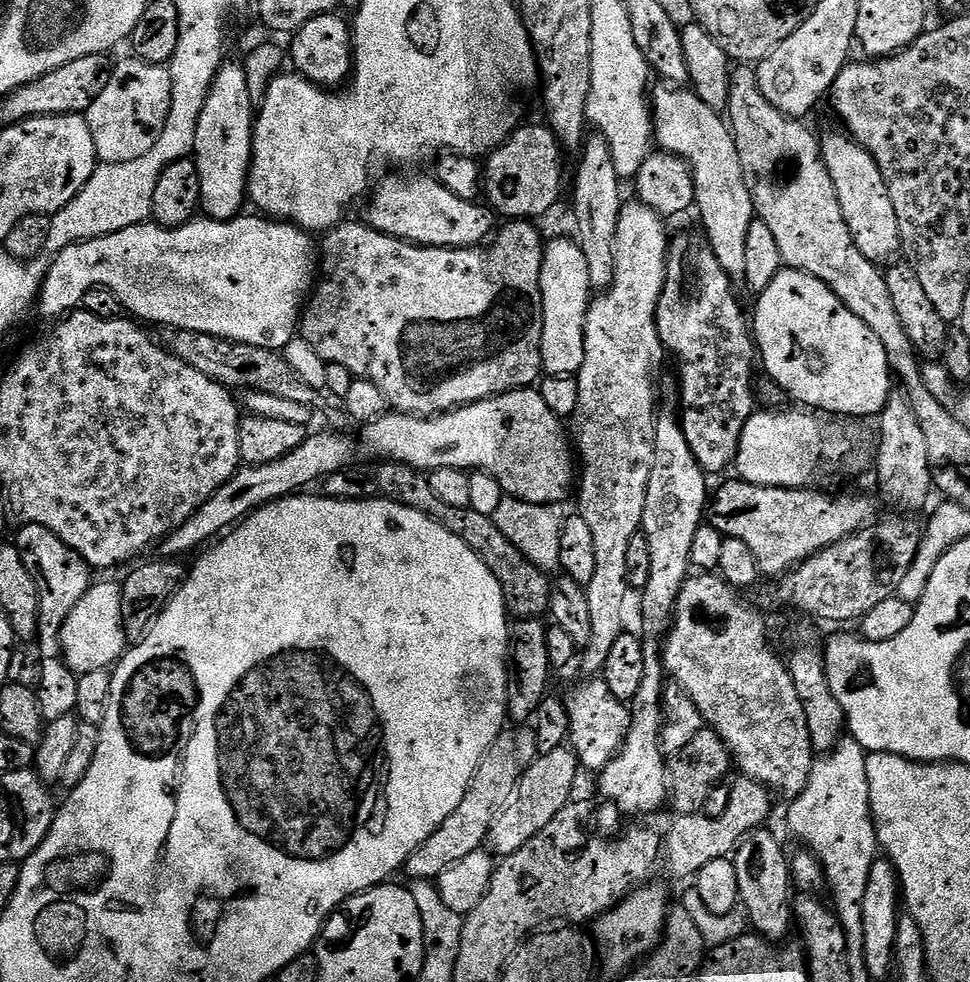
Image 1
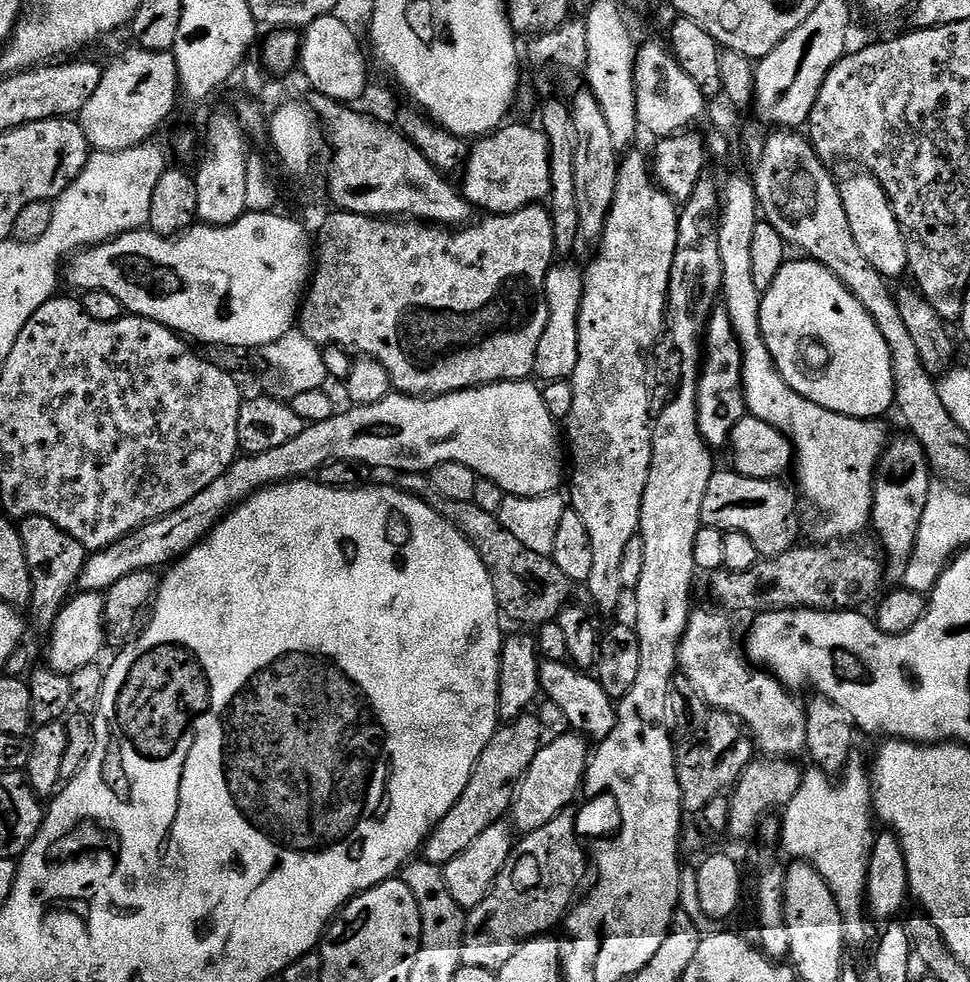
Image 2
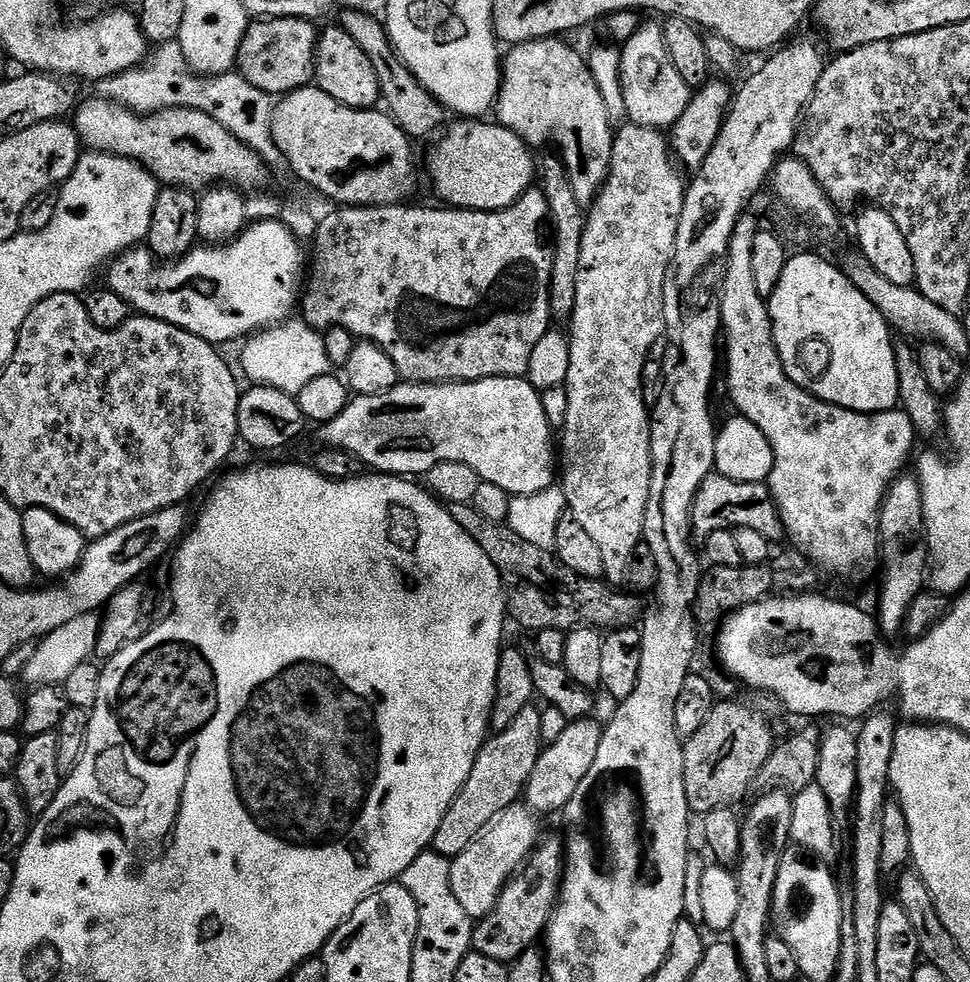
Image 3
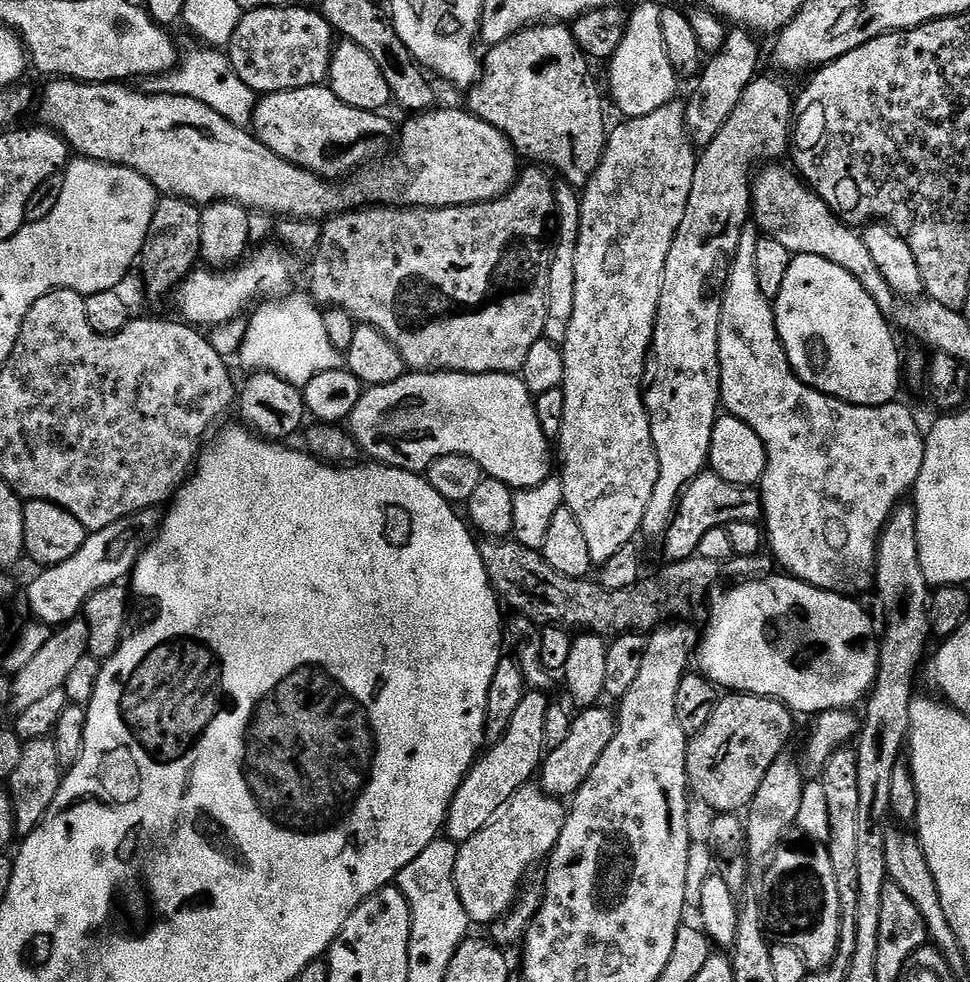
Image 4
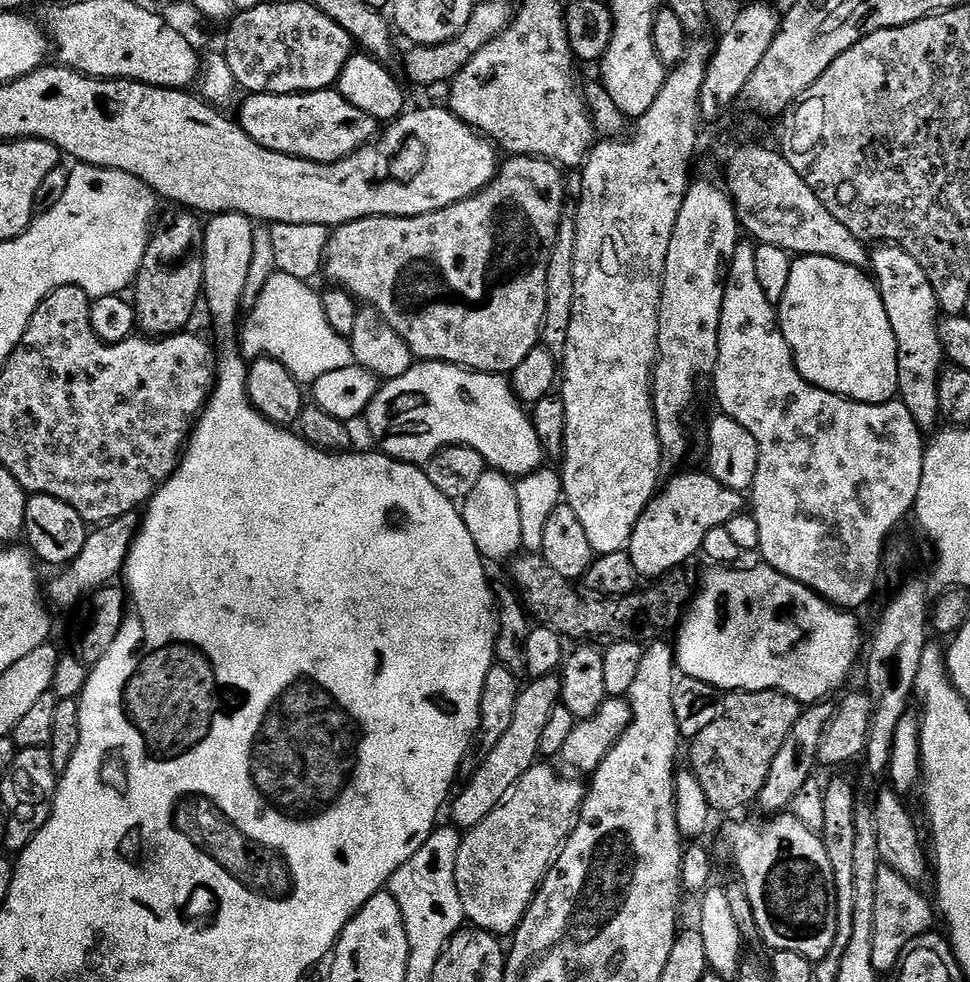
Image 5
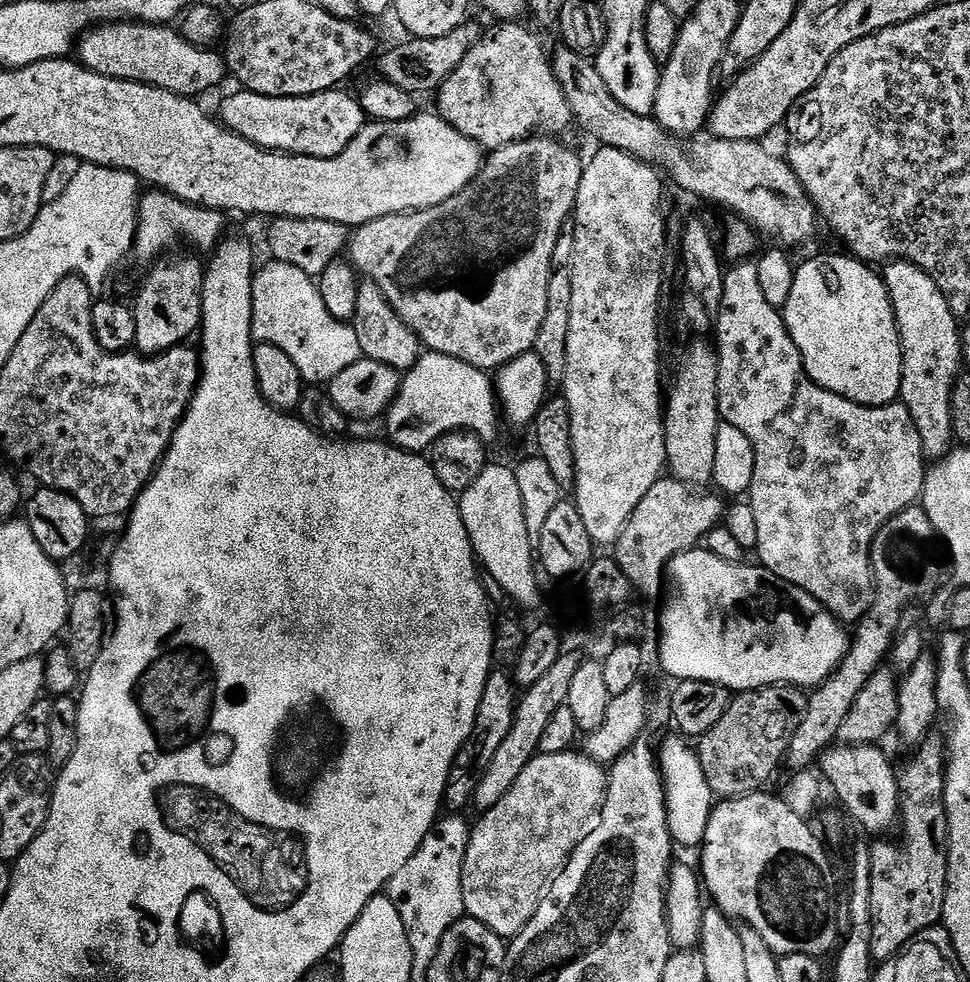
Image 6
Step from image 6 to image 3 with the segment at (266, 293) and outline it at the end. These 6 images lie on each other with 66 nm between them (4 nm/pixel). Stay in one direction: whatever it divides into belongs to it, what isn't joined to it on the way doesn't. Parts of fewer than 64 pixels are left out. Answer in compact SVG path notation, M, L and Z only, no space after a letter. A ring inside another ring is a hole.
M289 318L283 324L276 325L275 328L263 329L245 339L240 352L240 368L239 371L244 371L243 379L251 382L256 386L265 388L273 388L274 390L282 390L286 394L297 397L301 390L305 389L310 382L316 378L322 378L329 375L333 371L333 366L326 354L326 346L324 345L323 335L317 329L311 328L305 324L303 319Z

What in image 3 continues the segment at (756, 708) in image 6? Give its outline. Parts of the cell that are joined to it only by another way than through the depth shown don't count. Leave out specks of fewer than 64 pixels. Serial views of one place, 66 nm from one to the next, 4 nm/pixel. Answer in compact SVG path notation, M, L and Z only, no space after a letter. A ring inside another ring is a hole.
M728 700L717 703L716 708L706 718L706 723L698 734L684 740L684 785L686 786L686 802L693 813L705 814L715 808L732 808L747 794L760 779L762 766L770 758L774 747L772 728L768 720L760 712L747 708L744 704L735 704Z

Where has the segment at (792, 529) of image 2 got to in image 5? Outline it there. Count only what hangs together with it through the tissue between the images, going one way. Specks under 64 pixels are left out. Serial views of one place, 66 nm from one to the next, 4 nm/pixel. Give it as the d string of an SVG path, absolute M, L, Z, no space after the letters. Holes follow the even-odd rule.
M704 470L684 472L667 484L668 481L638 518L626 549L630 562L634 562L634 570L638 570L640 577L648 582L655 582L666 573L684 566L695 552L697 555L703 549L710 530L725 527L730 518L746 508L746 500L741 493L730 490L730 486L722 486L718 478Z

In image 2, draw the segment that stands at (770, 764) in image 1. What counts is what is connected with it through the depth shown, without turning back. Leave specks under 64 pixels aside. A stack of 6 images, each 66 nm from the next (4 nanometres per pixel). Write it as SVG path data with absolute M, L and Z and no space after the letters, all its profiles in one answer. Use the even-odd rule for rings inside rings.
M697 607L688 617L688 629L680 644L683 675L707 700L709 709L739 720L755 747L765 752L761 752L765 757L777 760L796 758L808 747L805 705L799 704L792 697L795 695L771 672L753 666L747 655L736 649L736 632L728 621L731 619L723 611L712 608Z

